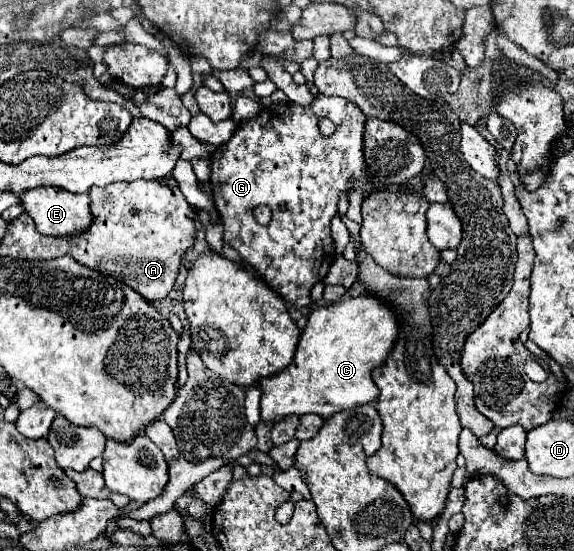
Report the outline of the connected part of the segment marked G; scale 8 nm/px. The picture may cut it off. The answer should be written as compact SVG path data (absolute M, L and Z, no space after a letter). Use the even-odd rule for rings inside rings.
M317 95L311 105L301 107L291 101L273 103L263 107L261 113L245 123L239 123L229 143L219 145L211 155L211 195L219 217L223 221L223 239L243 255L247 263L251 263L257 273L275 289L287 303L295 307L311 305L311 287L325 279L333 259L335 245L331 239L329 221L337 215L337 197L341 193L349 193L351 189L359 189L363 199L375 191L381 191L371 179L367 179L367 165L363 155L363 131L367 117L361 109L343 97ZM331 119L335 123L335 133L323 137L319 133L319 121ZM265 203L271 211L271 223L259 225L253 217L253 209Z

